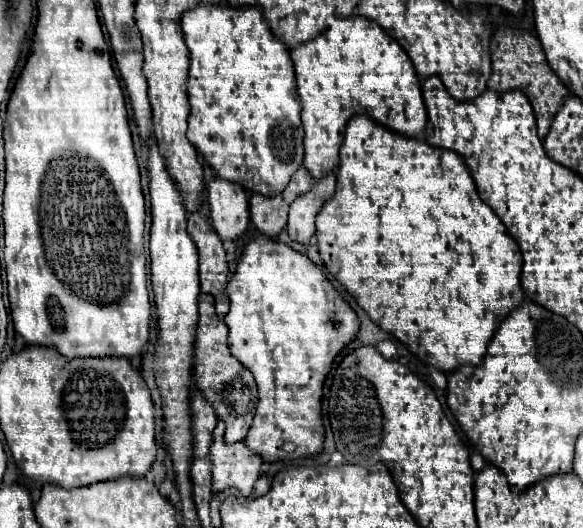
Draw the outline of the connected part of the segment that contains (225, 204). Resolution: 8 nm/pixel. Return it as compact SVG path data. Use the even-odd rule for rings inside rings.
M215 178L207 186L211 222L221 240L237 240L249 226L249 196L233 182Z

